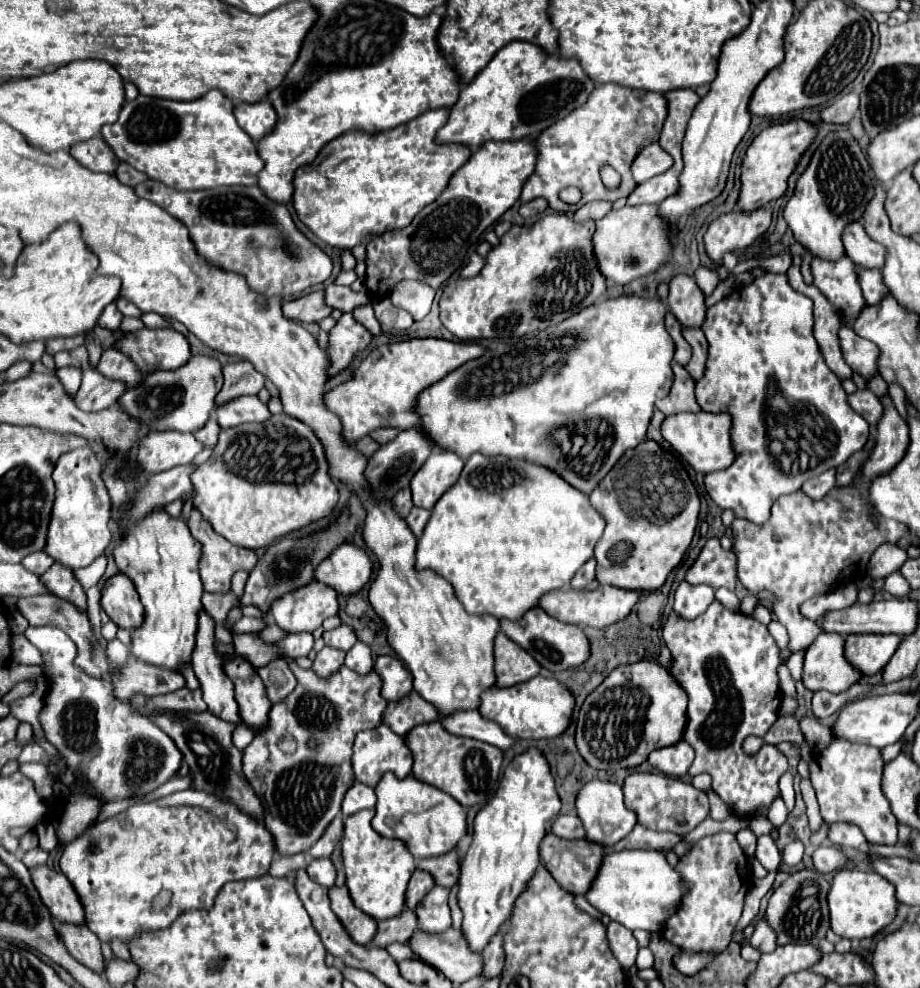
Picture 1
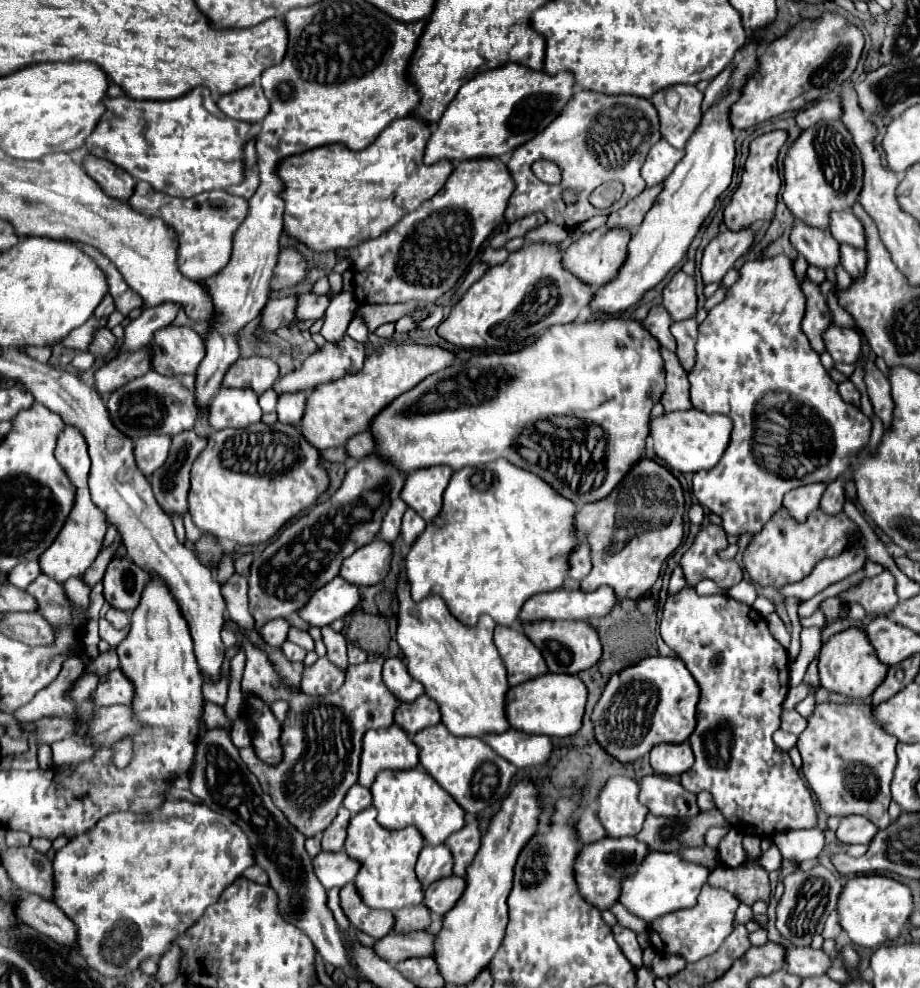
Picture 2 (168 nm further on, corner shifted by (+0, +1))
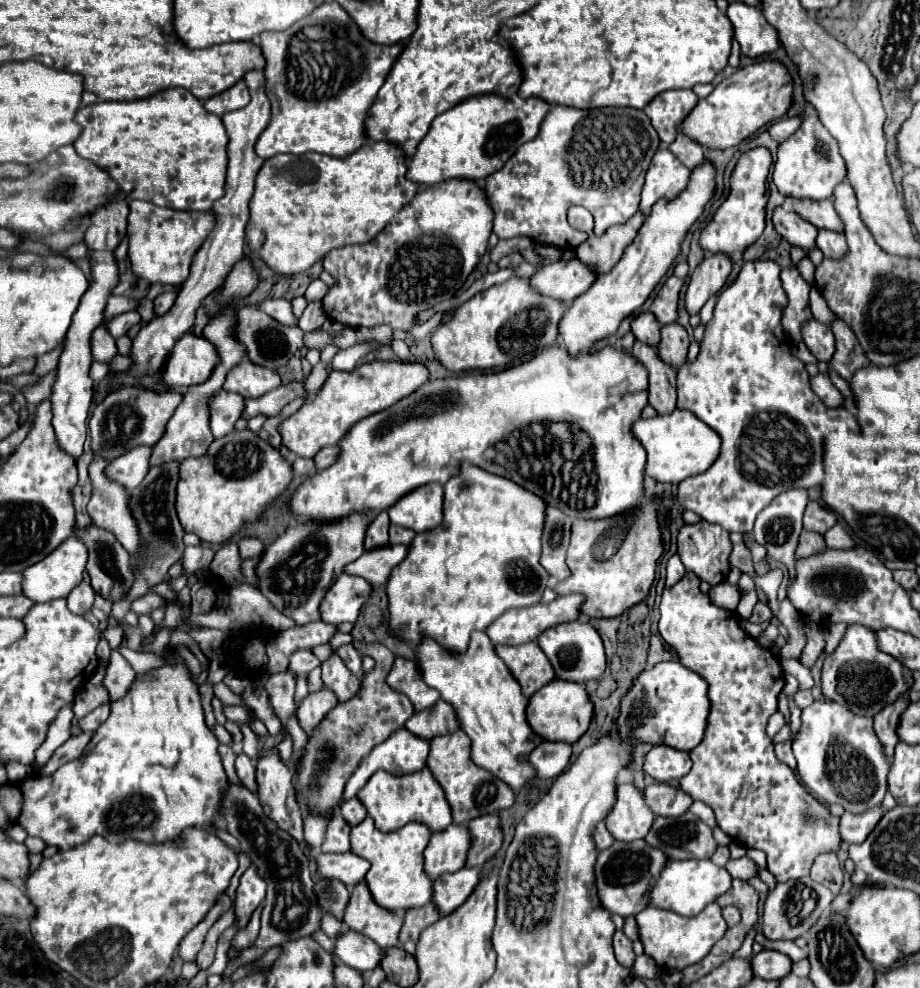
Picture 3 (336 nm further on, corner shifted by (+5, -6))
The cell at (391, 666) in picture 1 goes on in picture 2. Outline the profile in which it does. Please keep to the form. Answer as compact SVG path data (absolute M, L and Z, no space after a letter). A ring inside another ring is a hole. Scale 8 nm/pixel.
M389 658L383 664L383 682L387 688L401 700L401 702L413 702L417 696L423 694L421 684L417 684L409 672L407 666L401 658Z

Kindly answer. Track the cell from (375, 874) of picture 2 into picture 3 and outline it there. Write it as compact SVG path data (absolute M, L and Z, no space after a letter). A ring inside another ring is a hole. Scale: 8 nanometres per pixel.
M370 817L352 829L352 853L370 861L372 867L366 875L366 883L380 907L390 911L408 911L412 907L422 907L432 899L432 879L424 871L422 857L430 835L432 831L424 823L406 823L400 831L382 833L374 827Z

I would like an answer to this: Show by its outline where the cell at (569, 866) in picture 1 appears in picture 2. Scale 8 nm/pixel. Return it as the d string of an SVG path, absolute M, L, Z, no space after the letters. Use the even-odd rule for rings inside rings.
M603 838L593 844L585 844L575 860L575 880L579 886L579 894L593 904L599 910L607 910L617 902L619 890L621 890L621 880L629 876L629 872L635 872L639 860L645 858L645 844L641 844L635 838Z

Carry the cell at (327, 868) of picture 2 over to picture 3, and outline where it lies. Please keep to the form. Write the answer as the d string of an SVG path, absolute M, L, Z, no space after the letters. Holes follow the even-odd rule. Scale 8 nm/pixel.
M352 851L348 853L318 853L316 855L316 875L324 875L324 879L340 879L348 883L348 889L354 889L368 873L370 863Z

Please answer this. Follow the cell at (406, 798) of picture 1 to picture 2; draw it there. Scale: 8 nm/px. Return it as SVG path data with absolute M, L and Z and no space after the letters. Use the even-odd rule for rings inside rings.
M385 770L379 772L373 786L373 806L377 808L377 822L383 828L407 828L415 826L427 844L437 846L443 844L453 832L465 826L465 810L423 770Z

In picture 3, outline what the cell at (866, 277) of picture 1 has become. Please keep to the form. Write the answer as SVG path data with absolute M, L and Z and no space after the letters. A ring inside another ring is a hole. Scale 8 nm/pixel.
M818 229L816 245L820 247L824 255L832 255L832 259L836 259L836 255L844 255L844 233L830 231L830 229Z

